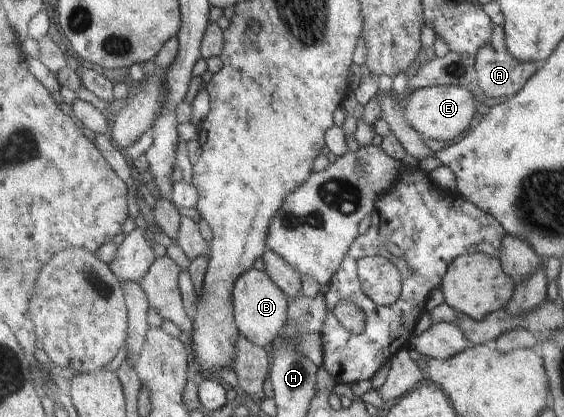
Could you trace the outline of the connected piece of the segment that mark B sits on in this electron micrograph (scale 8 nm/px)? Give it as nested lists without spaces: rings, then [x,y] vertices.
[[[252,268],[243,273],[233,291],[235,320],[239,332],[251,342],[262,347],[272,345],[285,327],[289,316],[289,302],[285,293],[265,271]]]

